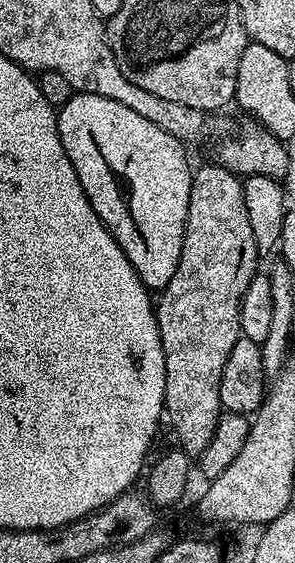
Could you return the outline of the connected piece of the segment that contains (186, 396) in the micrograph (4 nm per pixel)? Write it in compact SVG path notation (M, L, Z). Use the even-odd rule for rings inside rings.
M197 166L193 172L193 187L189 201L189 215L185 225L185 243L179 256L179 268L175 276L160 291L155 302L157 327L165 357L165 413L167 422L177 433L180 449L191 460L200 459L201 453L211 444L217 421L223 407L219 396L219 380L223 376L223 364L235 348L235 340L241 337L239 308L247 284L258 273L259 255L255 236L251 236L251 224L247 220L247 204L243 200L243 182L225 166Z

